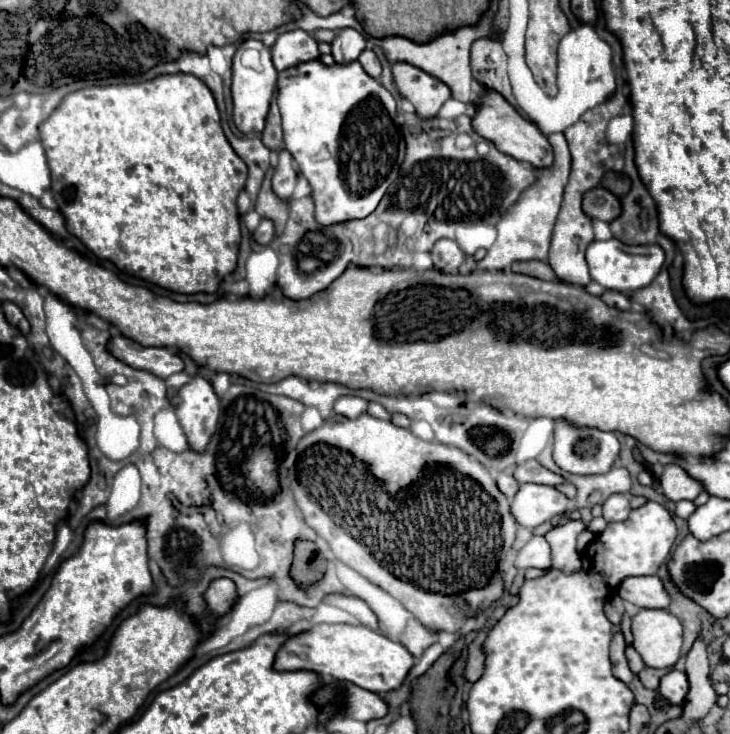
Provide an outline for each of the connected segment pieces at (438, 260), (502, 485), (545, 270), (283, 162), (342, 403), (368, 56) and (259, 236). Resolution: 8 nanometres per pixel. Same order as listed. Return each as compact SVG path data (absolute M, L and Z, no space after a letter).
M439 239L433 247L433 265L441 273L457 273L465 263L465 253L451 239Z
M499 475L499 477L497 477L497 483L499 483L499 491L501 491L507 499L511 499L511 497L517 493L517 489L519 489L519 483L517 483L511 475Z
M527 261L527 263L513 263L511 265L513 273L521 273L527 277L535 277L535 279L543 279L543 281L551 281L555 279L553 269L549 267L549 263L545 261Z
M283 149L279 153L279 165L273 175L273 191L283 199L291 199L295 183L297 183L297 171L293 167L291 153L287 149Z
M339 397L335 403L335 413L347 417L347 419L357 419L367 411L369 401L361 397Z
M365 49L365 51L359 55L357 61L363 65L363 69L367 71L367 75L371 75L373 79L379 79L379 77L381 77L381 63L379 63L377 55L375 55L371 49Z
M263 219L259 223L259 227L253 231L253 239L261 245L269 245L273 237L275 237L275 227L273 227L273 221L269 221L269 219Z

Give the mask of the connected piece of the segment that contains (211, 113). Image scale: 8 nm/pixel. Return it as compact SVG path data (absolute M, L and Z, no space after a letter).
M177 73L177 75L161 75L151 81L131 83L131 85L87 87L87 89L65 95L61 105L49 115L49 119L45 119L39 125L39 133L41 133L41 143L47 155L47 163L51 169L51 191L65 217L67 231L75 235L97 257L109 259L111 263L115 263L117 269L129 275L141 277L163 289L175 291L175 293L215 293L223 277L235 271L239 245L241 245L237 197L241 189L245 187L247 165L239 159L239 155L233 151L233 147L225 139L225 133L221 129L219 109L215 105L215 99L209 87L201 79L193 75Z

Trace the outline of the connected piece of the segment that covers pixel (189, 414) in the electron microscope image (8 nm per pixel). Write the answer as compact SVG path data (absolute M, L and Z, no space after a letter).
M201 375L183 385L179 389L179 397L183 403L175 407L175 415L187 435L191 449L203 453L211 441L211 435L217 431L221 413L219 397L215 395L211 383Z

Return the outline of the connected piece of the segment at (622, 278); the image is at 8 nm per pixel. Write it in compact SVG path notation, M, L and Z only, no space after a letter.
M607 239L607 241L591 241L585 259L589 265L591 279L597 281L601 287L633 293L635 289L641 289L653 281L653 277L659 273L665 261L665 253L657 245L625 245L619 239Z

